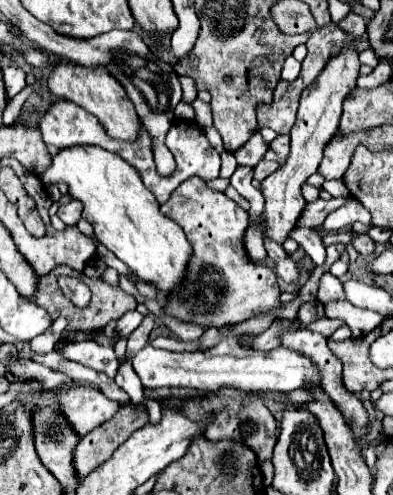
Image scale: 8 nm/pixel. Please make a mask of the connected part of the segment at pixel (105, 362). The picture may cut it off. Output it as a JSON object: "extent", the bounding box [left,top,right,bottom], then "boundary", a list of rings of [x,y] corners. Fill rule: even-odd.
{"extent":[55,337,128,379],"boundary":[[[60,337],[55,345],[59,347],[62,356],[66,359],[82,363],[86,367],[92,367],[96,371],[102,371],[112,379],[117,374],[120,361],[128,359],[128,355],[116,357],[112,347],[98,345],[96,341],[73,341],[67,337]]]}

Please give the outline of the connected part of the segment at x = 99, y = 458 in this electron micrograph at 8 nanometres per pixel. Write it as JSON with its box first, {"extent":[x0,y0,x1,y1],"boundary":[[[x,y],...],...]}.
{"extent":[74,403,148,477],"boundary":[[[128,403],[122,405],[110,421],[86,433],[74,449],[74,467],[78,475],[86,477],[92,469],[96,469],[96,465],[102,465],[116,451],[116,447],[144,423],[148,423],[148,417],[136,415],[132,403]]]}

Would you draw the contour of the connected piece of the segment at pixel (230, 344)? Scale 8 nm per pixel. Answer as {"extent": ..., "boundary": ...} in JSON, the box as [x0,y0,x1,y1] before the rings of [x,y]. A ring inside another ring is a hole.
{"extent":[132,337,320,391],"boundary":[[[228,337],[214,349],[194,353],[174,353],[146,345],[132,357],[132,365],[142,385],[150,389],[188,387],[200,391],[220,391],[228,387],[240,391],[294,391],[304,387],[308,389],[310,385],[320,385],[316,365],[312,365],[300,353],[284,347],[278,347],[274,351],[256,351],[242,347],[234,337]]]}

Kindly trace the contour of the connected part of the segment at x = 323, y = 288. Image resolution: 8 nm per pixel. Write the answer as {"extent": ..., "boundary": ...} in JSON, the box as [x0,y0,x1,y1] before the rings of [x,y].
{"extent":[317,271,346,303],"boundary":[[[326,271],[320,279],[317,299],[318,301],[322,301],[322,303],[328,303],[328,301],[346,300],[342,283],[329,271]]]}

